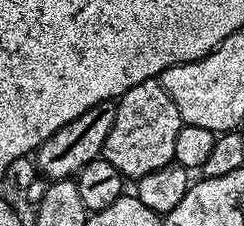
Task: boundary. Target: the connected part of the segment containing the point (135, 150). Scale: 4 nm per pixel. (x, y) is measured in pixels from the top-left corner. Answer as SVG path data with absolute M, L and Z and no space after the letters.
M159 79L141 81L141 85L133 85L125 94L120 95L115 103L115 116L113 117L113 129L109 129L109 137L105 137L102 158L117 169L117 173L123 175L124 180L134 181L145 177L145 173L153 173L153 169L161 169L161 165L169 165L175 162L175 150L177 149L177 133L184 127L181 113L172 97L162 86Z

